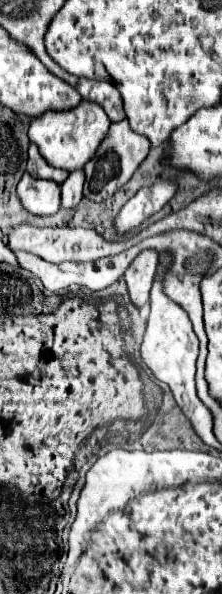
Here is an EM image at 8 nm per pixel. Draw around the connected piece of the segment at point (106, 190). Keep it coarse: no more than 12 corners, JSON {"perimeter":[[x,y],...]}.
{"perimeter":[[127,120],[111,124],[87,162],[83,196],[103,202],[151,148]]}

